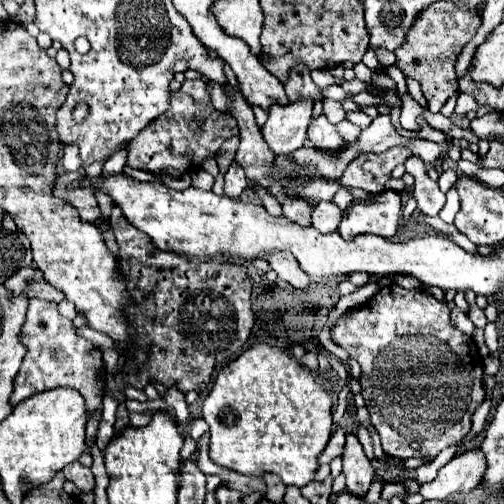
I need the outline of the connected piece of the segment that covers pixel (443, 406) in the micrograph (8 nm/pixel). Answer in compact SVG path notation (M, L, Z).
M396 284L380 288L360 310L332 330L332 340L362 366L362 396L376 426L386 456L398 460L432 460L444 448L458 444L472 428L474 410L486 400L482 356L470 336L450 324L450 308L422 290L404 290Z

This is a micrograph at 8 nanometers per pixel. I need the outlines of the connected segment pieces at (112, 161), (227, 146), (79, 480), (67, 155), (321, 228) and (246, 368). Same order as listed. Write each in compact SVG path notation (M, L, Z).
M126 150L116 152L116 156L110 156L106 162L106 168L110 172L102 172L102 176L112 176L112 174L120 174L120 170L126 166Z
M232 136L232 140L226 140L220 148L220 152L216 154L216 162L220 166L220 172L226 172L226 168L230 166L230 162L234 160L236 156L236 148L238 148L238 136Z
M72 462L68 464L64 470L64 476L68 480L72 480L76 484L76 488L82 492L82 494L92 494L94 492L94 474L90 468L82 466L80 462Z
M66 146L64 148L64 158L62 158L62 166L66 172L76 172L82 168L82 162L80 162L80 156L78 156L78 148L76 146Z
M318 202L312 208L312 226L322 234L336 232L340 218L342 218L342 210L332 202Z
M256 344L218 372L212 390L204 400L202 416L210 426L210 460L248 476L272 472L278 474L284 484L302 488L314 480L318 456L332 434L330 410L332 398L306 366L276 346Z

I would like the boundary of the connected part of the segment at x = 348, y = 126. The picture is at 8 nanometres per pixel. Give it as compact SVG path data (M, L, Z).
M342 120L340 124L336 124L336 128L342 132L342 138L344 138L346 142L356 142L358 136L360 136L360 128L358 128L356 124L348 122L348 120Z

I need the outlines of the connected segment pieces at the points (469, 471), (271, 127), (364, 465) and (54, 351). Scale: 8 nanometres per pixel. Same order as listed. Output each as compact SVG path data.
M480 450L458 454L440 468L436 480L420 486L420 494L424 496L424 500L448 500L454 494L466 496L480 484L484 468L484 454Z
M296 100L280 108L272 104L270 116L262 126L262 136L274 154L292 154L306 142L306 128L312 120L314 100Z
M356 436L346 438L342 460L344 460L342 470L346 474L346 490L352 492L354 496L364 498L376 470L374 470L372 462L366 458L366 454L364 454Z
M32 298L28 304L26 324L22 326L20 336L28 352L14 380L14 392L10 396L12 406L16 406L18 402L38 392L44 392L56 386L72 386L84 396L88 414L92 414L92 410L96 408L102 408L102 396L106 392L106 366L102 360L102 352L92 342L88 342L78 334L72 320L64 318L58 312L56 302Z

